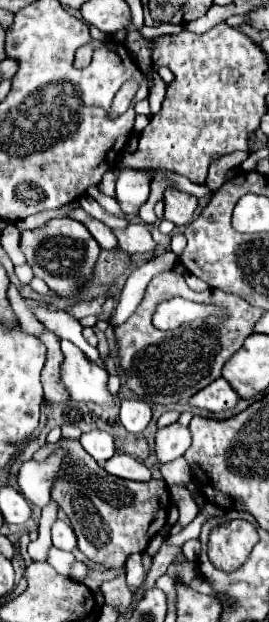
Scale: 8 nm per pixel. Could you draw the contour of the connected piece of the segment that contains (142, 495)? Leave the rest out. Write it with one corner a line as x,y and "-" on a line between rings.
61,439
59,443
43,445
33,459
45,461
55,449
67,449
67,461
61,467
61,475
51,489
51,499
65,511
69,523
77,535
79,549
105,569
123,569
125,561
133,553
143,553
149,541
165,527
167,511
171,505
169,491
163,479
151,479
145,483
127,481
105,473
105,469
81,447
79,441

